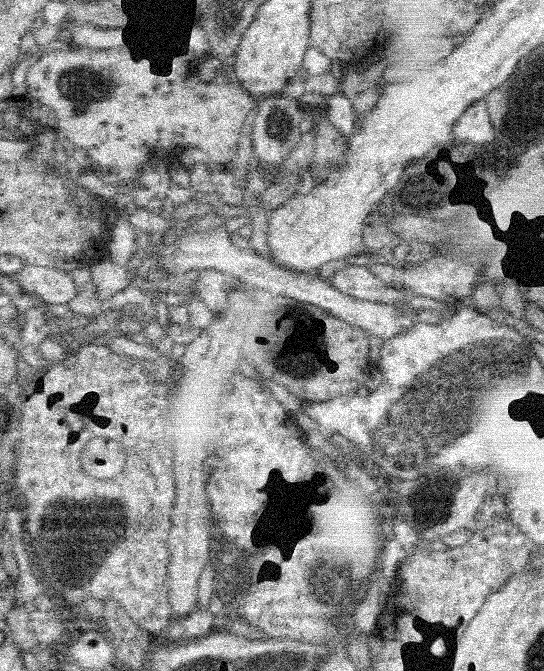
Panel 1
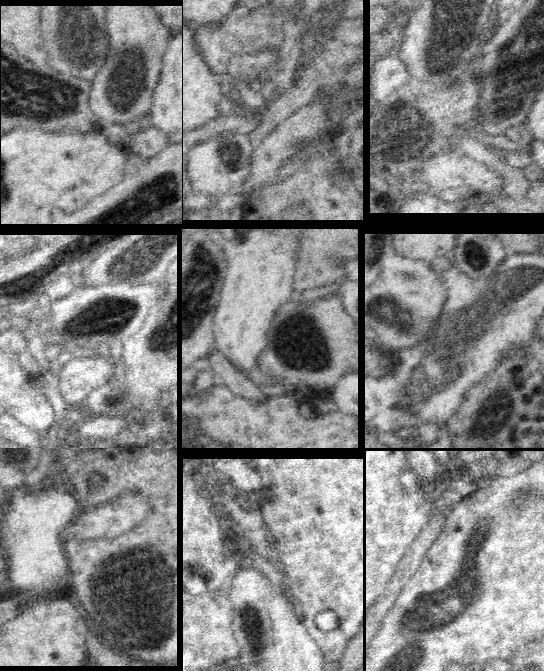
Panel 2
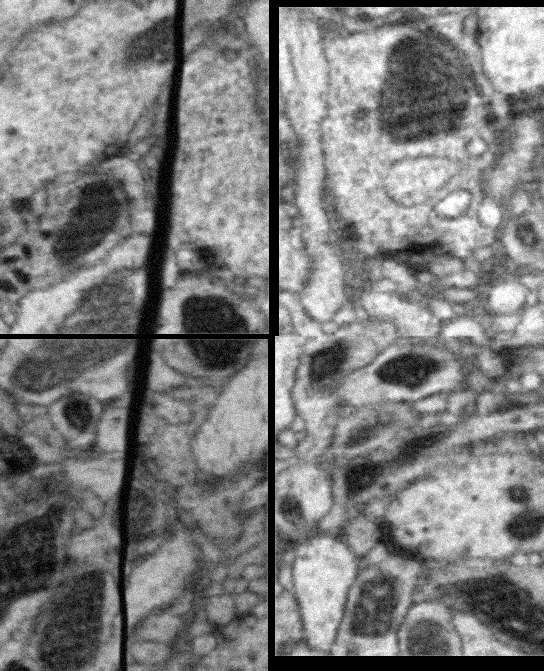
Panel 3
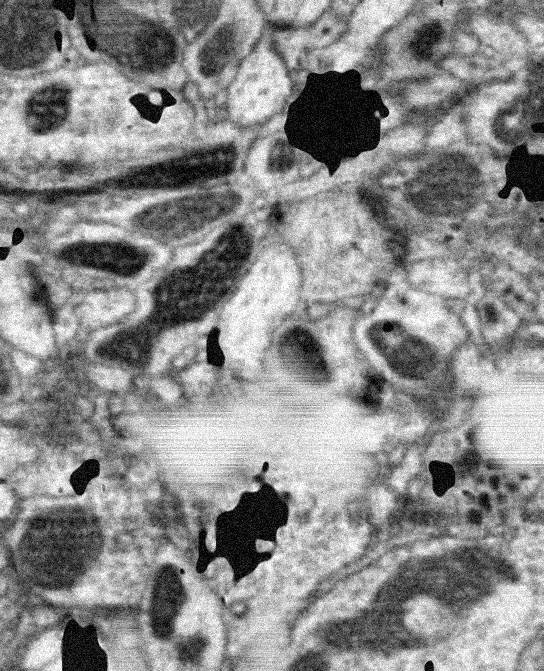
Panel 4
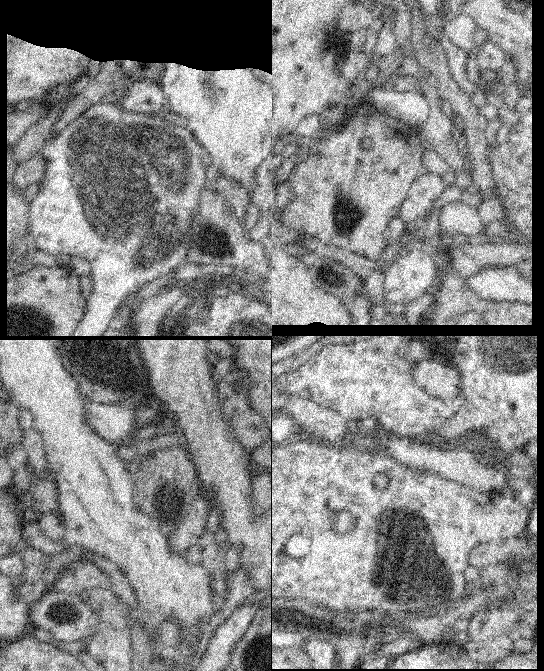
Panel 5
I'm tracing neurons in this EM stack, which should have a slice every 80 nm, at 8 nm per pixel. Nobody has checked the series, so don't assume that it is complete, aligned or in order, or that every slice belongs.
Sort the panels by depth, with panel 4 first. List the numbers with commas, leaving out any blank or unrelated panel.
4, 2, 3, 1, 5

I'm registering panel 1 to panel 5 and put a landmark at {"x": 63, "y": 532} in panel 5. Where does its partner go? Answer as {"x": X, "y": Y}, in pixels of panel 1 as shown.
{"x": 359, "y": 99}

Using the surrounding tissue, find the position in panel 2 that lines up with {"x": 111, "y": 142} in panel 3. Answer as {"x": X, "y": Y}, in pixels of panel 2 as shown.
{"x": 470, "y": 512}

